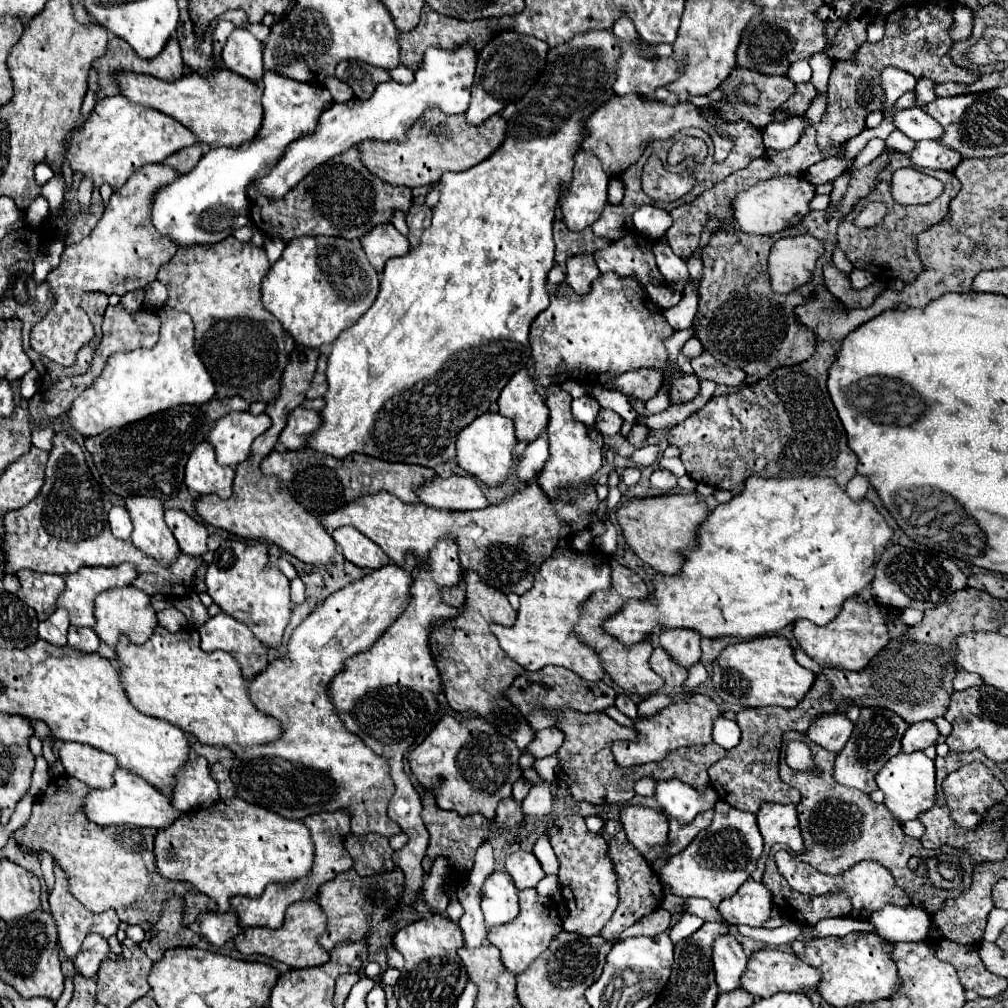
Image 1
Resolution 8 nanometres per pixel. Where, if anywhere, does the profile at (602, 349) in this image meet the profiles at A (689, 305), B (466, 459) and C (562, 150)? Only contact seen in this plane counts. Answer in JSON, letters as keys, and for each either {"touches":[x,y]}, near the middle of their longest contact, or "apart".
{"A":{"touches":[666,320]},"B":"apart","C":{"touches":[530,328]}}

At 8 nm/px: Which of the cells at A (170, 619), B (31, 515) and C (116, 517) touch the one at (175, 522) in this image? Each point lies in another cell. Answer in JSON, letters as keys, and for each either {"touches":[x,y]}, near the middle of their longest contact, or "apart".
{"A":"apart","B":{"touches":[189,555]},"C":"apart"}

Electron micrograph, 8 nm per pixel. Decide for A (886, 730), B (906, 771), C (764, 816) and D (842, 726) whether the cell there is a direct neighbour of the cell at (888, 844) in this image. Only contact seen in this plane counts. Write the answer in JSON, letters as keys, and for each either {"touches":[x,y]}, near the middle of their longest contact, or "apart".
{"A":{"touches":[844,784]},"B":{"touches":[891,813]},"C":{"touches":[800,830]},"D":{"touches":[820,744]}}

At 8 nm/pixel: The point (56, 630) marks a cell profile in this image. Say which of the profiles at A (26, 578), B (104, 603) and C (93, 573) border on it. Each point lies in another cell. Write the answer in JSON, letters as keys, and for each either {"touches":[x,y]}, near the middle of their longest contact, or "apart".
{"A":{"touches":[49,616]},"B":"apart","C":{"touches":[68,612]}}

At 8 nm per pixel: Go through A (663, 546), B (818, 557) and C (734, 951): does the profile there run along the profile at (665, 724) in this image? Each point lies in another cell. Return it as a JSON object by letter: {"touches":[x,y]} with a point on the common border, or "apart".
{"A":"apart","B":"apart","C":"apart"}

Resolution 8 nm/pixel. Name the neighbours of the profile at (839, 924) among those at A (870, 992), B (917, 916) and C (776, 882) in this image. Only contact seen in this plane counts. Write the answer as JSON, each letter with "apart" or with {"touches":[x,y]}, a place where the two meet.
{"A":{"touches":[843,936]},"B":{"touches":[872,923]},"C":{"touches":[830,917]}}

